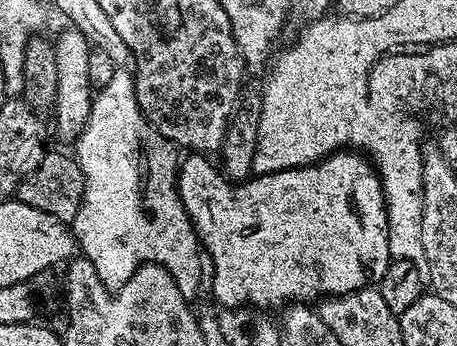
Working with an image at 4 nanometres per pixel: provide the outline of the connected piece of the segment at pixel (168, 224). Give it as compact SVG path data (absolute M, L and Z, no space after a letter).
M117 69L108 84L95 92L84 131L74 140L74 147L74 158L84 174L84 196L70 224L79 254L90 260L107 287L121 287L141 263L156 263L174 277L185 299L195 300L196 290L200 287L202 244L176 190L178 148L158 134L140 112L136 100L136 81L131 70Z

